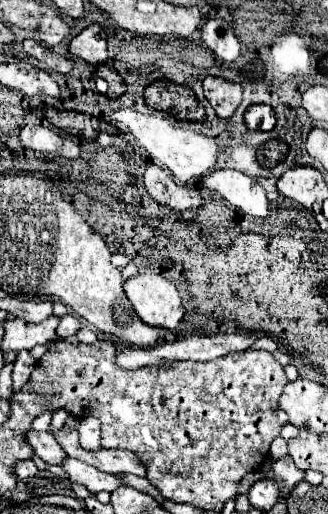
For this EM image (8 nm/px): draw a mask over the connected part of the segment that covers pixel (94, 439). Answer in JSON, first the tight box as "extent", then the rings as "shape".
{"extent":[78,416,100,450],"shape":[[[86,416],[78,424],[80,446],[84,450],[100,450],[100,422],[94,416]]]}

